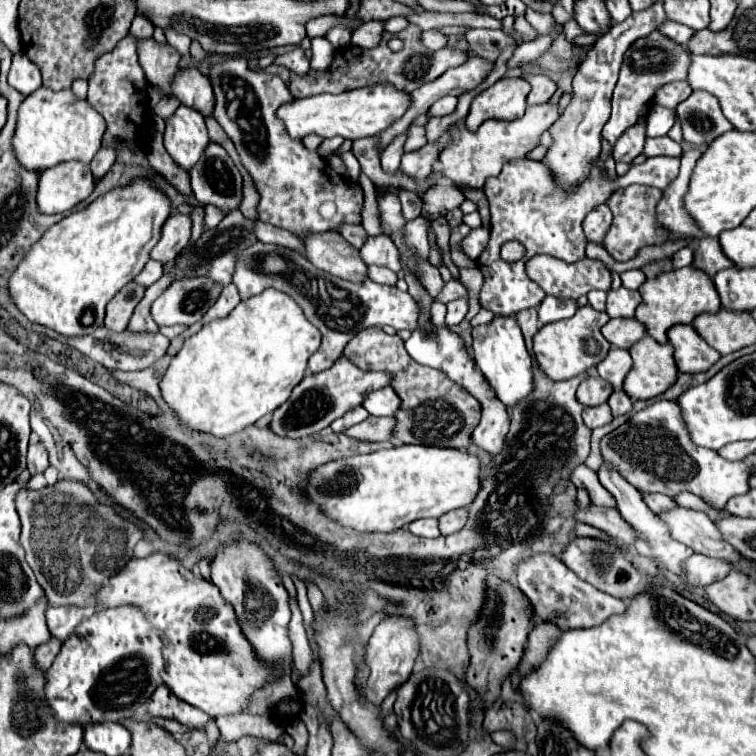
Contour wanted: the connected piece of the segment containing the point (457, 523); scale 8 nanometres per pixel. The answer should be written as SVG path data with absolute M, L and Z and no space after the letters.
M464 508L450 510L448 514L442 514L438 518L438 526L440 526L440 534L442 536L448 536L448 534L458 532L464 524L466 524L466 510Z

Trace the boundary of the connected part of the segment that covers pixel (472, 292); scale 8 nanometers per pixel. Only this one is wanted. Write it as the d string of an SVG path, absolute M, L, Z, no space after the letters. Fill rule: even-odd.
M476 266L474 268L460 268L460 280L468 288L468 296L470 296L470 310L466 314L466 320L472 320L480 312L478 292L480 292L480 286L482 286L482 274Z

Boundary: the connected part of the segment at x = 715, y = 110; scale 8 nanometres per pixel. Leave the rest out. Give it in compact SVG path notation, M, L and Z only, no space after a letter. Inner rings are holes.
M694 90L684 102L680 102L676 114L682 122L684 140L692 146L710 144L734 128L724 118L716 98L712 98L712 94L704 94L702 90Z

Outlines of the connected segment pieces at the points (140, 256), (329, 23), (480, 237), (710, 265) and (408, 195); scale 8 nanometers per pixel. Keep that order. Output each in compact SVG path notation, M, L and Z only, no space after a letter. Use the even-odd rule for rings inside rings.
M134 180L132 184L128 184L128 186L124 186L124 188L114 188L114 190L106 192L104 196L98 196L98 198L96 198L90 206L86 206L84 210L78 210L78 212L74 212L74 214L62 218L56 226L52 226L52 228L24 254L20 266L16 266L16 270L12 272L12 278L8 280L8 292L10 292L12 302L16 304L16 308L18 308L30 322L42 324L42 326L46 326L46 328L50 328L50 330L54 330L54 332L58 332L58 334L62 334L62 336L66 336L66 338L92 334L98 326L102 326L102 322L104 322L104 308L106 308L106 304L112 300L112 296L114 296L116 292L120 292L120 290L144 268L144 264L150 260L148 254L150 254L150 250L154 248L154 244L160 240L160 228L162 228L164 220L170 216L170 210L172 210L172 208L170 208L170 200L168 200L158 188L154 188L148 180Z
M320 16L320 18L312 18L306 22L306 34L308 36L324 36L336 22L340 24L348 24L346 18L332 18L332 16Z
M484 226L470 230L470 234L462 240L462 250L464 250L472 260L476 260L476 258L480 256L480 252L488 246L488 234L490 234L490 230L484 228Z
M702 238L694 248L694 262L692 266L704 270L708 276L714 276L718 270L734 266L734 262L722 252L718 238Z
M402 190L398 194L400 202L402 202L402 214L404 214L404 220L414 220L420 216L420 210L422 210L422 198L416 194L416 192L406 192Z

